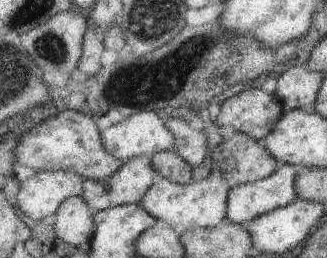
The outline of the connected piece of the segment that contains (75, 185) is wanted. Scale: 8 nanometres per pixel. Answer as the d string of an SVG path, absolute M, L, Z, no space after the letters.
M46 171L24 180L18 191L18 207L36 220L55 216L60 205L84 192L84 181L78 173Z

